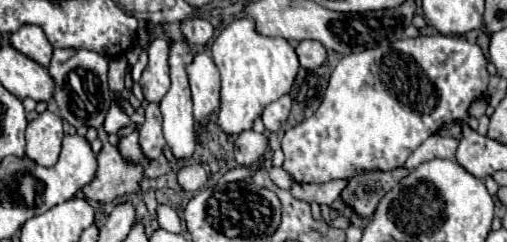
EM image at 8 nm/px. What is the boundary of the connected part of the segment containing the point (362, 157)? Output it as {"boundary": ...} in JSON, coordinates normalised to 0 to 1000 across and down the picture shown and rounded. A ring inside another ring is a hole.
{"boundary":[[[892,145],[777,169],[761,202],[746,202],[742,260],[753,351],[738,351],[734,302],[734,417],[710,417],[710,368],[679,368],[679,351],[694,351],[694,285],[686,285],[686,252],[675,244],[651,310],[655,351],[647,351],[619,483],[564,541],[556,574],[556,624],[564,640],[560,698],[584,756],[643,756],[655,740],[690,740],[714,707],[773,707],[789,690],[805,640],[848,558],[856,558],[876,508],[915,500],[927,426],[959,384],[966,326],[959,293],[959,227],[947,186],[931,186],[919,161]]]}

